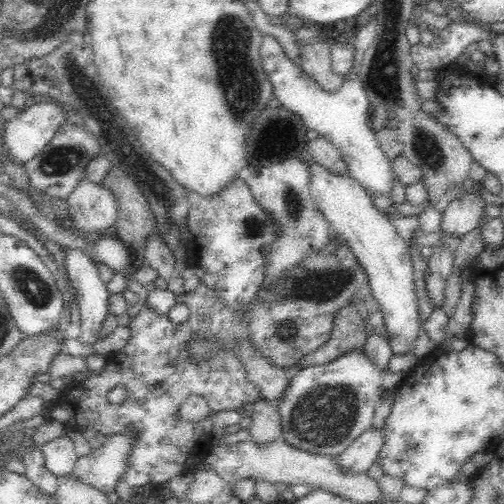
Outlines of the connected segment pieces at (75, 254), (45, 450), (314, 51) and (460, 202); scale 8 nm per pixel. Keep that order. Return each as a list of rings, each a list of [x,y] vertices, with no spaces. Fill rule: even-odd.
[[[62,247],[61,249],[66,260],[67,278],[76,289],[78,308],[80,309],[80,333],[77,340],[83,346],[94,346],[102,338],[100,331],[103,327],[103,322],[109,316],[108,297],[110,293],[106,284],[100,279],[97,267],[89,256],[80,249],[67,247]]]
[[[68,435],[55,438],[42,446],[43,465],[58,479],[73,472],[78,456]]]
[[[318,40],[314,44],[301,45],[301,68],[326,92],[336,92],[344,76],[332,72],[331,46]]]
[[[465,190],[460,198],[450,200],[446,210],[441,212],[440,228],[446,234],[461,237],[479,226],[485,204],[478,191],[472,193]]]

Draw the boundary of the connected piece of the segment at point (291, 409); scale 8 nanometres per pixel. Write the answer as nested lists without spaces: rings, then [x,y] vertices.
[[[365,352],[348,354],[323,365],[302,367],[290,380],[276,409],[281,417],[282,440],[312,454],[336,456],[344,452],[373,425],[374,412],[382,403],[380,388],[394,390],[407,372],[384,371]]]

